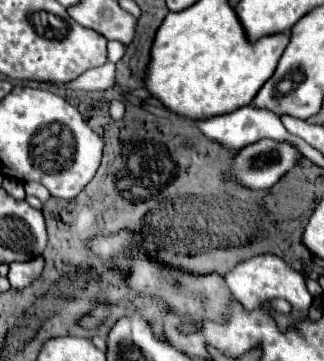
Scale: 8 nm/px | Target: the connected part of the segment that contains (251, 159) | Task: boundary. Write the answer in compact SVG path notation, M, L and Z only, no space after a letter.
M270 139L244 147L236 155L232 177L252 189L272 187L286 171L290 171L300 159L300 153L288 143L276 143Z

